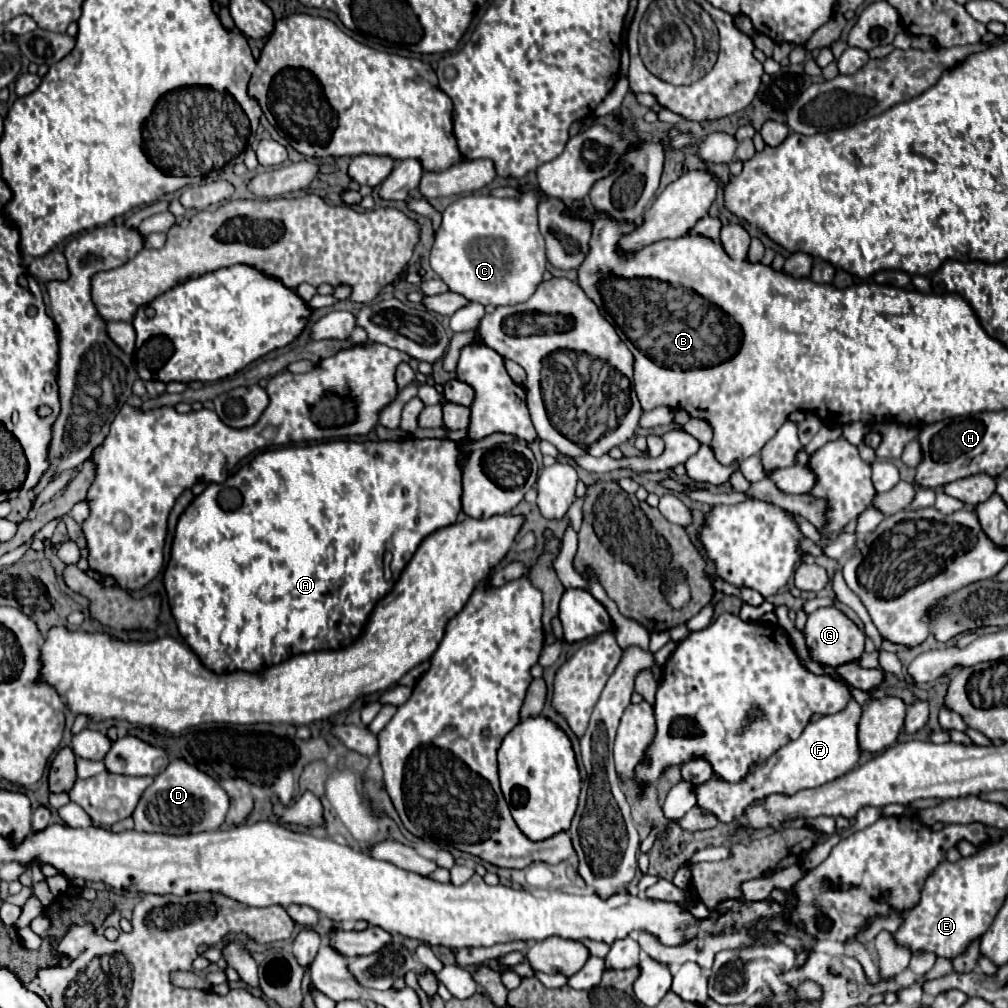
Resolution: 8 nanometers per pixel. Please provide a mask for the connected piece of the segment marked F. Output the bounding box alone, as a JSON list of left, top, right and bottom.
[695,698,863,824]

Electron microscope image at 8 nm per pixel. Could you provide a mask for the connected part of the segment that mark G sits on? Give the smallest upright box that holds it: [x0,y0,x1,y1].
[803,608,865,668]

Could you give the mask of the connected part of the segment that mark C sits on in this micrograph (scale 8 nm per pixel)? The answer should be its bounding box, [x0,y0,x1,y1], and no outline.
[431,188,547,306]

